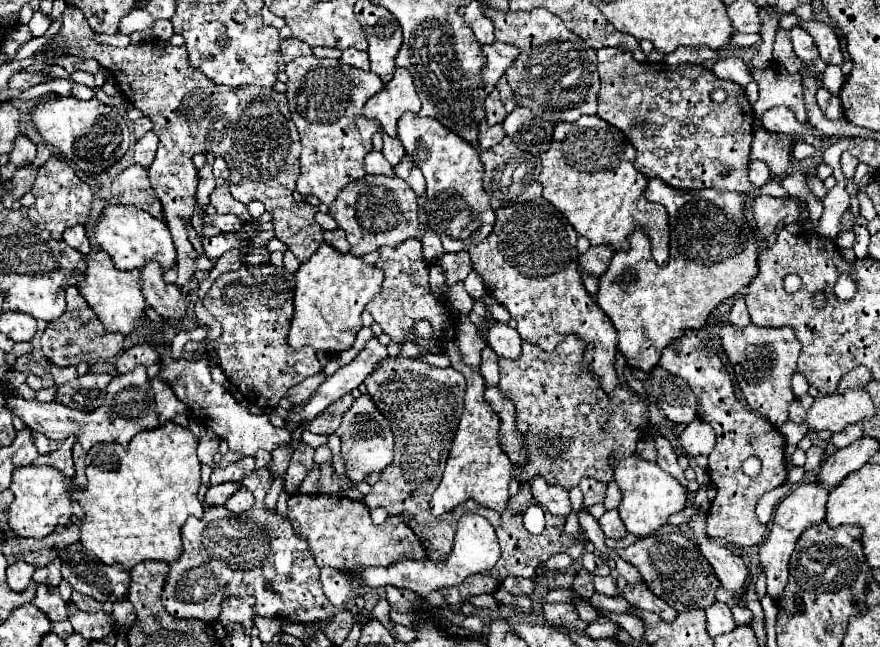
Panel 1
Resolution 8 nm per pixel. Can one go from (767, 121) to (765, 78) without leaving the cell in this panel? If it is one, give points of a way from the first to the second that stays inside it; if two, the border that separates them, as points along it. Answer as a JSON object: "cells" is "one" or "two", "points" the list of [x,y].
{"cells":"two","points":[[761,117],[768,110],[771,110],[776,106],[787,106],[796,115],[796,118],[800,122],[808,122]]}

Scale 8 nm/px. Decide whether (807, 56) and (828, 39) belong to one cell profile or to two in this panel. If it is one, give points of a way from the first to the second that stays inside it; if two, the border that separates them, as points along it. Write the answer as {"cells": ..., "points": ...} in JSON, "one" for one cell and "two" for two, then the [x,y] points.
{"cells":"two","points":[[800,26],[814,39],[819,50],[819,57]]}

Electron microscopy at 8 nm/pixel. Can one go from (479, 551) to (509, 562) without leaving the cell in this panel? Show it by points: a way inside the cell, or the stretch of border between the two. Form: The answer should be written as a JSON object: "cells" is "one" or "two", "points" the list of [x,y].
{"cells":"two","points":[[439,591],[459,586],[471,575],[491,570],[496,565],[501,556],[501,548],[496,531],[486,518]]}

